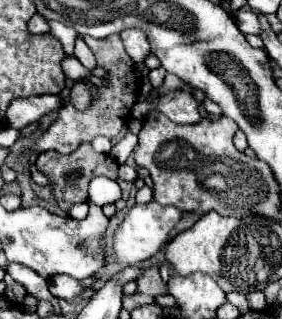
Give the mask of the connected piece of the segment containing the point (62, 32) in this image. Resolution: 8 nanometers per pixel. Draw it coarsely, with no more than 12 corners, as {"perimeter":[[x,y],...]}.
{"perimeter":[[48,21],[52,37],[72,55],[78,33],[58,21]]}

